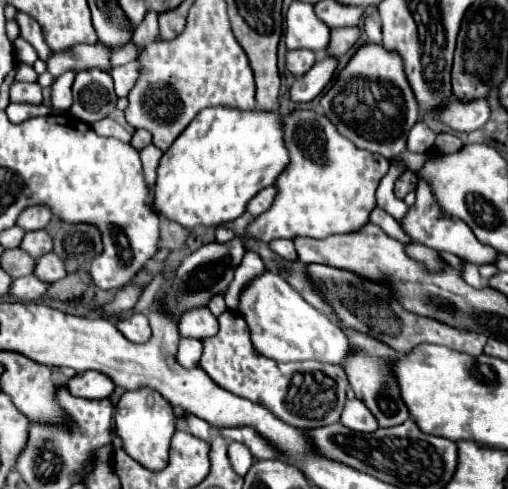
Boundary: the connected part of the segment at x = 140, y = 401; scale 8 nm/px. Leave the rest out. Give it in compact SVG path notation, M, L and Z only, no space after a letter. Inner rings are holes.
M141 386L121 396L115 412L115 430L121 436L123 448L131 458L149 470L161 470L169 458L169 440L175 432L175 420L177 418L173 406L157 390Z

